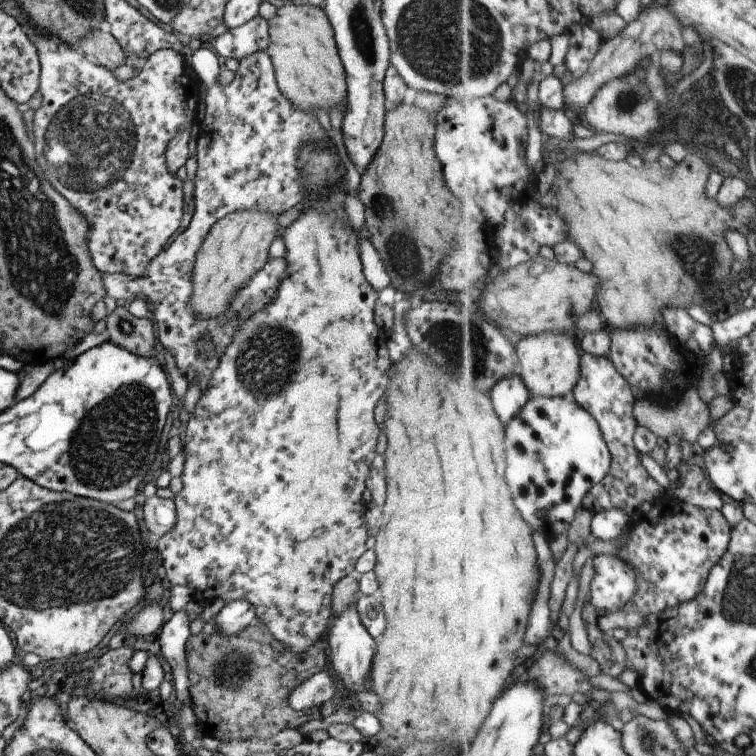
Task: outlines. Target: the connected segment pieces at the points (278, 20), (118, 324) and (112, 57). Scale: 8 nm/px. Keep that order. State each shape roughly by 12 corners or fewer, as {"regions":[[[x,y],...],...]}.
{"regions":[[[283,5],[265,51],[301,112],[344,110],[345,71],[325,12]],[[127,305],[105,319],[107,340],[131,354],[154,355],[153,330]],[[111,32],[81,36],[77,46],[108,71],[127,62]]]}

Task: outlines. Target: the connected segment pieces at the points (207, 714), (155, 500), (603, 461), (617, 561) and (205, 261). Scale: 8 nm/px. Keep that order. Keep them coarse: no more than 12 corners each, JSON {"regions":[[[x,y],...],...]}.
{"regions":[[[261,620],[185,643],[202,736],[271,739],[321,719],[287,696],[322,670]],[[152,495],[141,507],[143,524],[156,539],[173,528],[173,499]],[[532,394],[506,434],[517,508],[565,534],[613,454],[571,396]],[[596,555],[590,600],[604,617],[639,592],[636,567]],[[238,208],[194,256],[187,308],[221,316],[268,259],[275,217]]]}

